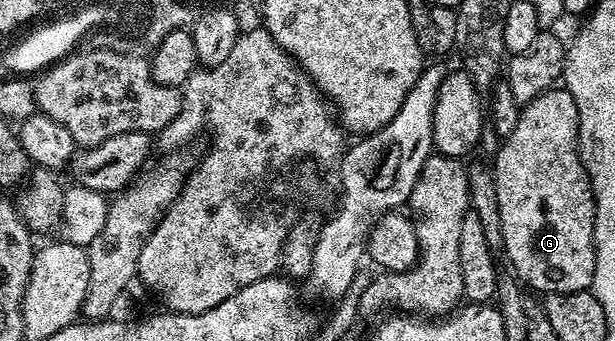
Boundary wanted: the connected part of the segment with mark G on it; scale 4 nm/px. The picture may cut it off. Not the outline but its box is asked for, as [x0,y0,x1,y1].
[493,86,594,294]

